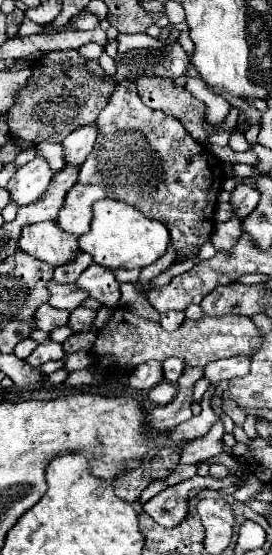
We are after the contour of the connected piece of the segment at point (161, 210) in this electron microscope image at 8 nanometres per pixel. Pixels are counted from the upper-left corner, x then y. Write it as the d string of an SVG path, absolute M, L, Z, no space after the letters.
M121 81L107 107L97 117L97 141L87 161L79 169L81 185L99 185L109 199L133 205L145 217L161 221L171 235L171 245L177 259L193 259L195 251L213 233L213 213L221 185L225 181L223 163L197 143L185 127L165 115L163 111L149 109L135 93L135 85Z

